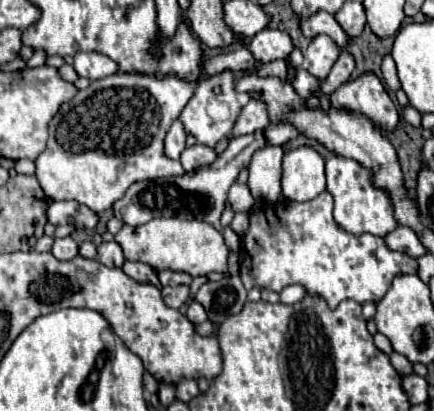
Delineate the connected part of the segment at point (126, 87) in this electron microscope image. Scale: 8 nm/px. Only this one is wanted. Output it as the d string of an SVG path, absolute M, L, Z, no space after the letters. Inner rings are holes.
M118 71L104 79L92 81L90 87L78 91L72 101L64 103L50 123L48 147L36 159L36 179L44 195L48 199L74 199L96 213L104 213L136 181L182 175L184 169L180 167L180 161L174 161L164 153L164 135L194 91L196 81L184 81L176 75L158 77Z

